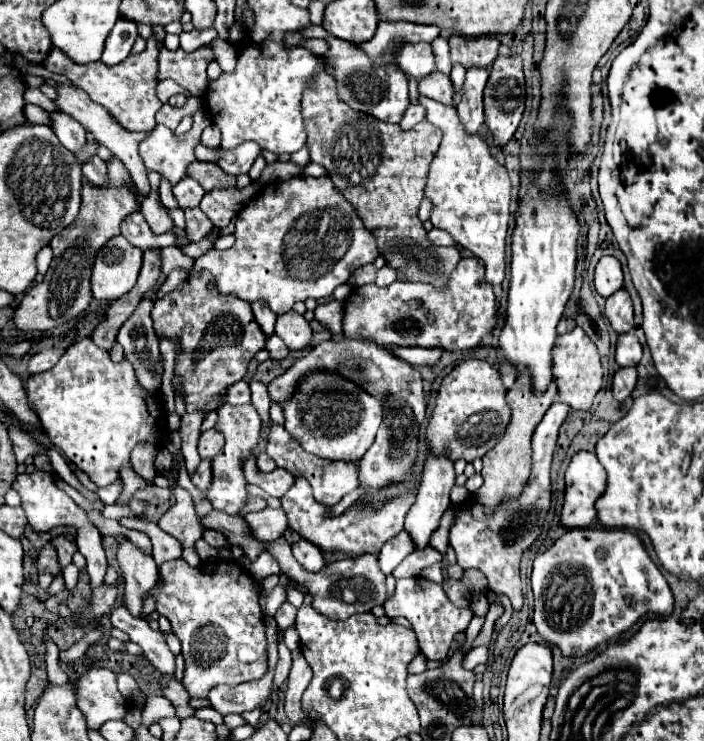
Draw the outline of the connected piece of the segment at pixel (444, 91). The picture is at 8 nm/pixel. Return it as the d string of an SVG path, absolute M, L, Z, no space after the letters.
M431 72L429 76L419 80L419 94L425 98L431 98L435 102L451 106L455 100L455 90L451 84L451 78L441 72Z

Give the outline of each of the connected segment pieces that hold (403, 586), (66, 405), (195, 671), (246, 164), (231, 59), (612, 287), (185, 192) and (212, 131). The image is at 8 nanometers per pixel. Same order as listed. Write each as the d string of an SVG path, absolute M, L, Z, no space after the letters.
M413 576L413 578L405 578L405 580L397 580L397 588L395 594L385 602L385 614L389 618L407 618L411 622L411 626L415 628L417 634L417 642L419 642L419 650L421 654L425 654L429 660L445 660L449 654L449 646L453 642L453 636L457 632L465 632L471 618L475 616L471 606L455 606L449 602L449 598L445 596L441 584L429 582L421 576Z
M85 338L85 340L81 340L81 342L71 344L69 350L67 350L65 356L57 362L55 368L51 368L51 370L47 370L47 372L31 374L29 380L27 380L27 392L29 392L29 394L27 394L29 406L31 406L33 412L37 414L37 420L39 420L39 424L41 424L41 430L45 432L45 436L49 438L49 442L51 442L77 470L85 472L97 486L109 486L109 484L113 484L115 480L119 480L119 466L129 466L129 452L131 452L139 442L143 442L143 440L147 440L147 438L151 438L151 436L157 436L159 440L163 440L165 434L167 434L167 428L165 428L165 412L163 412L161 400L159 400L157 396L145 392L145 390L139 386L139 382L137 382L137 378L135 378L135 372L133 372L131 364L129 364L127 360L123 360L121 364L111 362L109 352L103 352L101 348L97 348L91 338Z
M169 560L159 566L159 580L163 586L155 586L147 596L155 598L155 610L171 622L173 634L181 640L185 658L183 686L191 698L207 698L213 684L243 684L259 680L267 672L267 634L265 618L259 608L259 590L253 584L253 576L229 560L219 560L209 566L191 568L185 560Z
M243 142L241 146L237 148L231 148L231 150L225 150L221 148L219 150L219 158L217 158L217 164L227 172L227 174L233 174L233 176L239 176L239 174L247 174L255 162L255 158L261 154L261 148L259 144L255 142Z
M219 36L211 42L210 46L222 71L233 72L236 66L235 47L229 42L221 40Z
M603 256L595 268L595 288L597 294L607 298L623 288L623 270L617 258Z
M187 176L179 184L173 186L173 196L175 196L175 200L177 200L181 210L197 208L201 198L203 198L203 194L205 194L205 190L199 184L195 184L195 180L191 180Z
M211 124L203 130L203 136L201 136L201 144L207 146L207 148L219 148L221 146L221 130Z

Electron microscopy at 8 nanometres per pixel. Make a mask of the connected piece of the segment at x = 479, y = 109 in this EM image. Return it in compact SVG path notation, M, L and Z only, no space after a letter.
M473 66L467 70L467 78L461 88L461 100L457 104L457 112L467 132L473 132L473 134L477 134L479 126L485 122L483 120L483 88L487 78L489 78L487 68Z

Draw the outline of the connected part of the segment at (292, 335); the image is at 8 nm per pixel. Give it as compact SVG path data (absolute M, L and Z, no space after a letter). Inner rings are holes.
M293 310L277 316L275 334L289 346L289 350L303 350L305 346L311 344L313 338L309 322Z

